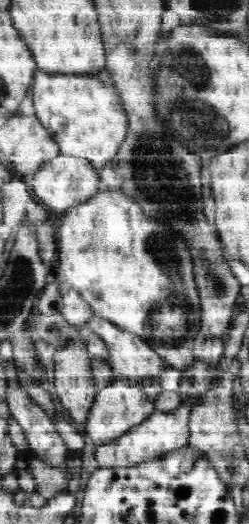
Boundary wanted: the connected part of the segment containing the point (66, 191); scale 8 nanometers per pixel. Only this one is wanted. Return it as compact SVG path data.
M65 154L56 156L36 171L33 174L31 185L34 196L38 196L35 202L44 202L58 215L63 215L69 208L88 200L100 191L98 190L97 168L86 159Z

